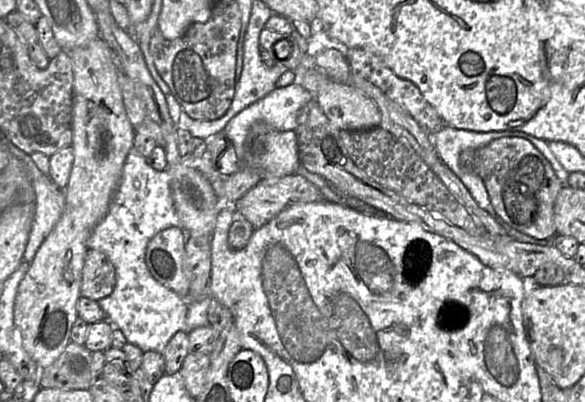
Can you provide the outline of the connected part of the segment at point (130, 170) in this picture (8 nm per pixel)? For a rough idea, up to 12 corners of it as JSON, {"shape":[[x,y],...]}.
{"shape":[[132,148],[88,247],[116,286],[97,300],[143,352],[163,354],[188,303],[154,279],[150,240],[181,221],[169,171]]}

